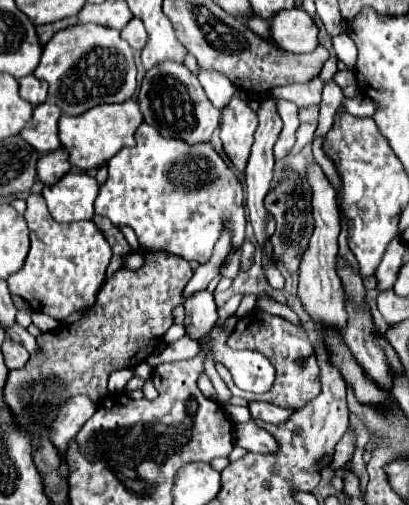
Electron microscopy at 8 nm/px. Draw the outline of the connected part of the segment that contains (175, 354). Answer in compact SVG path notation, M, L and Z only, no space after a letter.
M184 335L182 339L170 343L162 353L154 353L152 357L148 357L148 363L156 367L158 363L164 363L164 361L186 361L196 357L198 353L200 353L198 341L192 339L190 335Z

